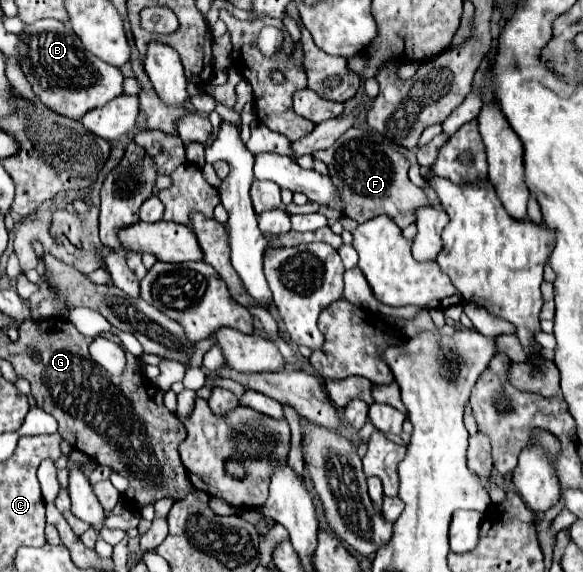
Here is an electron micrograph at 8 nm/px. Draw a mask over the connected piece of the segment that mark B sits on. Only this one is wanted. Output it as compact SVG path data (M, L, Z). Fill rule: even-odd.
M41 19L27 25L19 35L19 53L21 69L33 91L41 103L59 115L81 119L87 111L103 107L111 99L123 95L123 73L99 57L85 53L75 31L57 19Z

